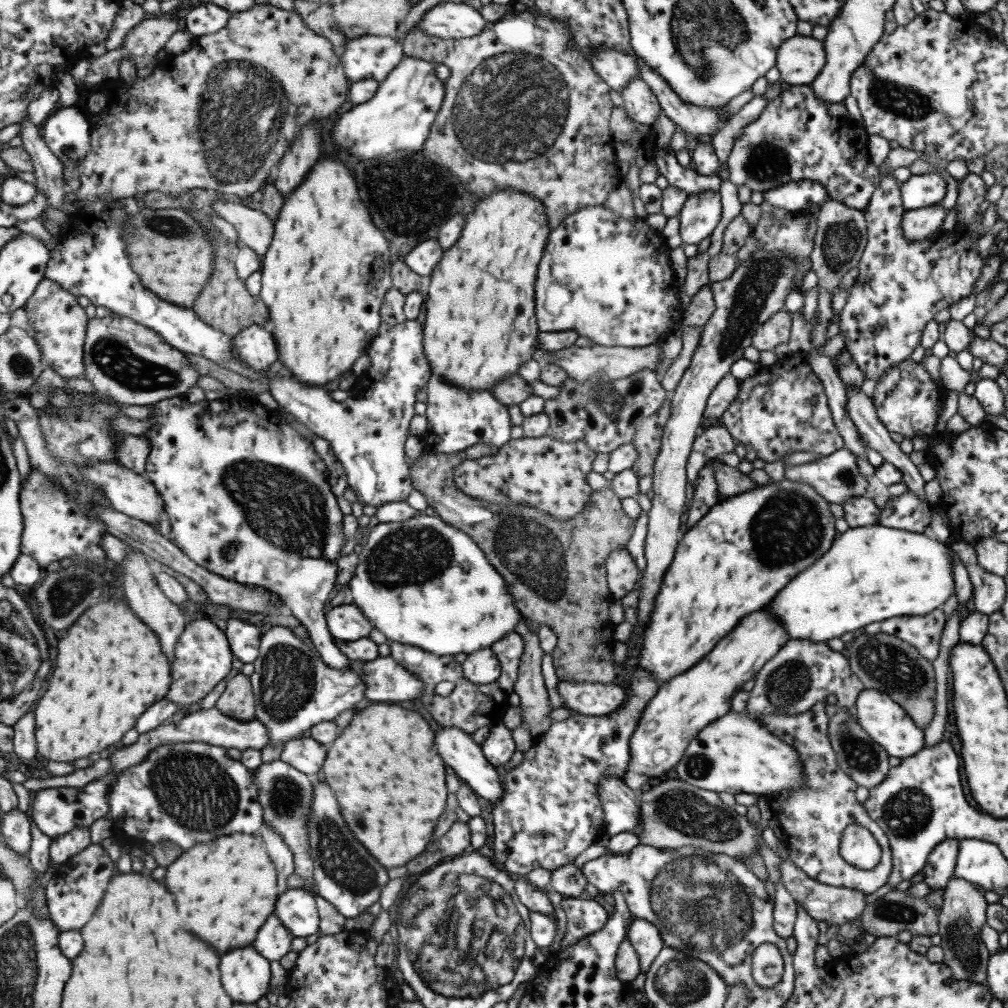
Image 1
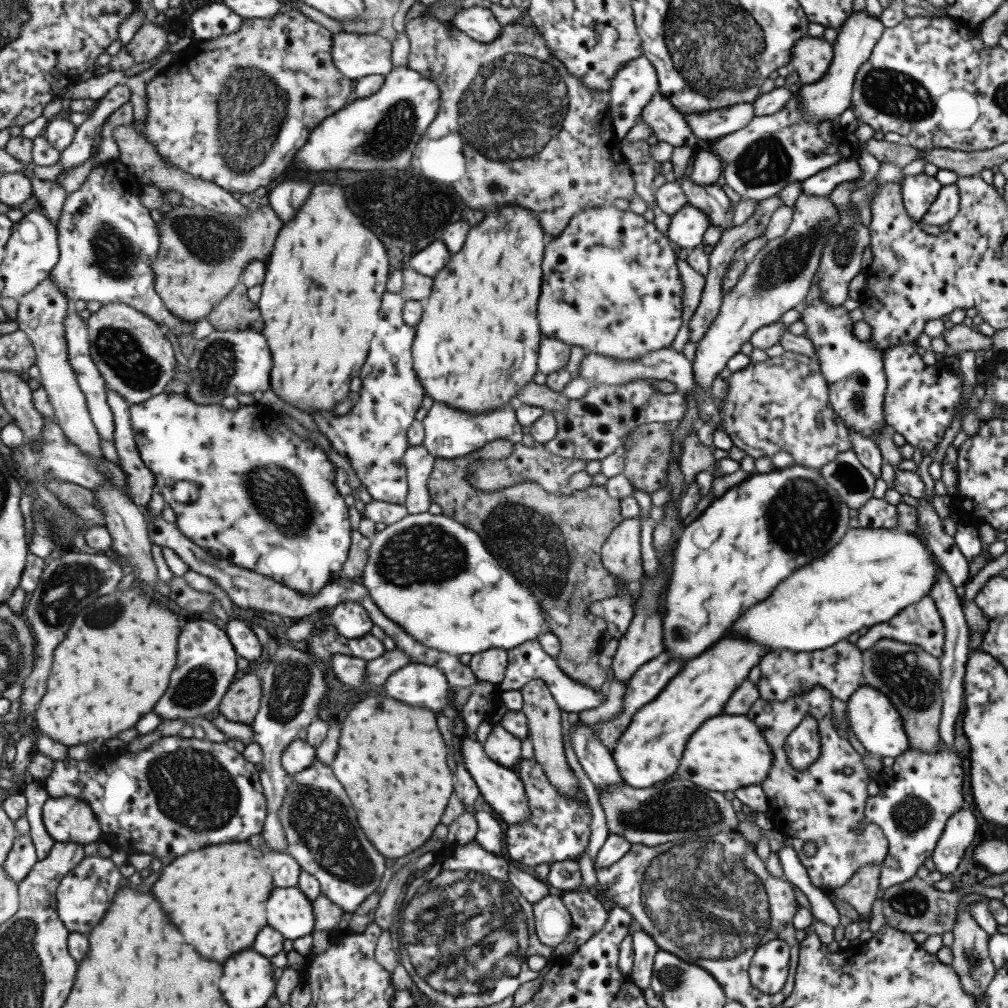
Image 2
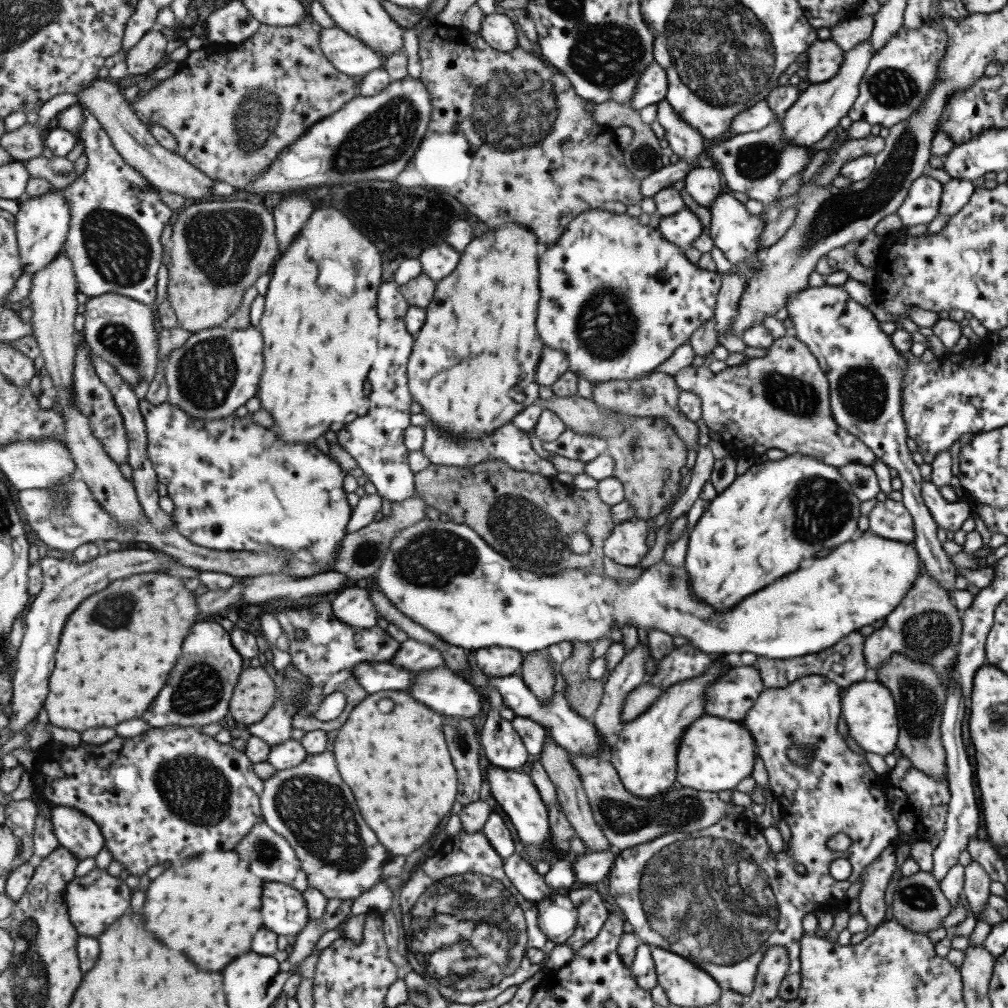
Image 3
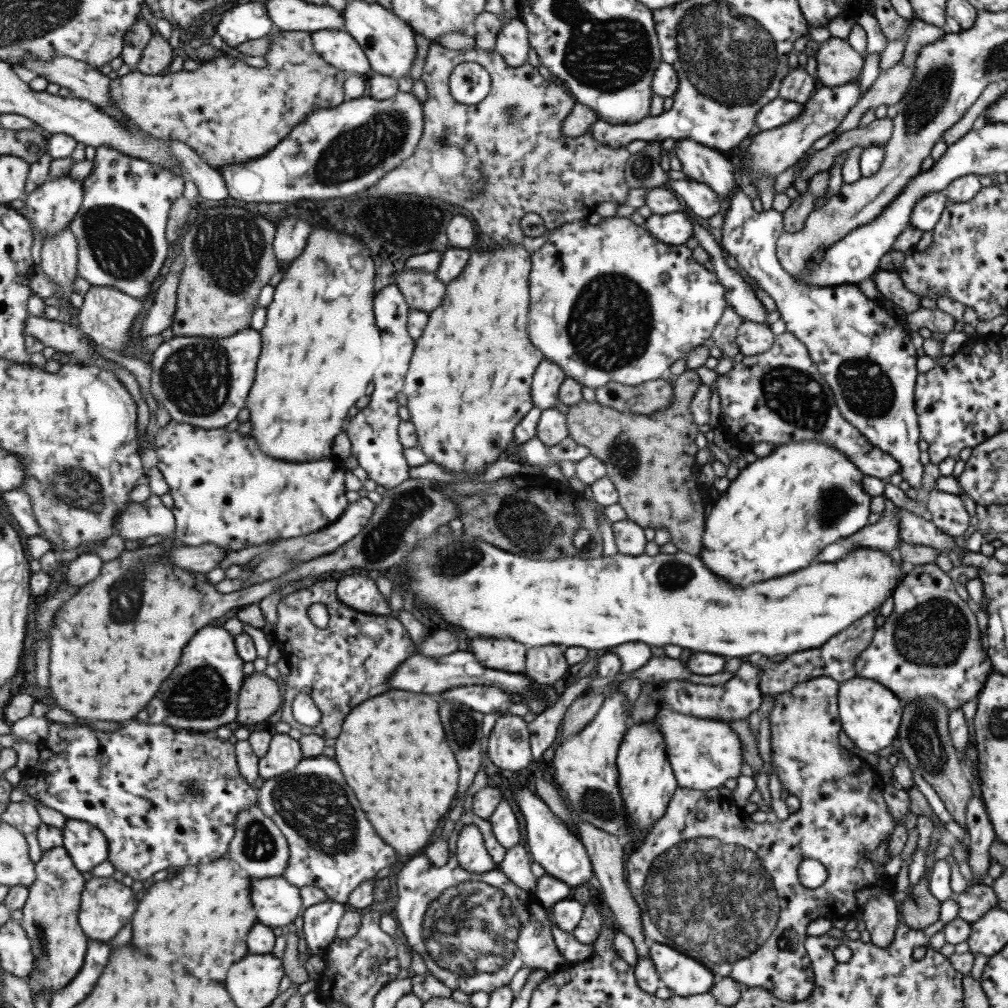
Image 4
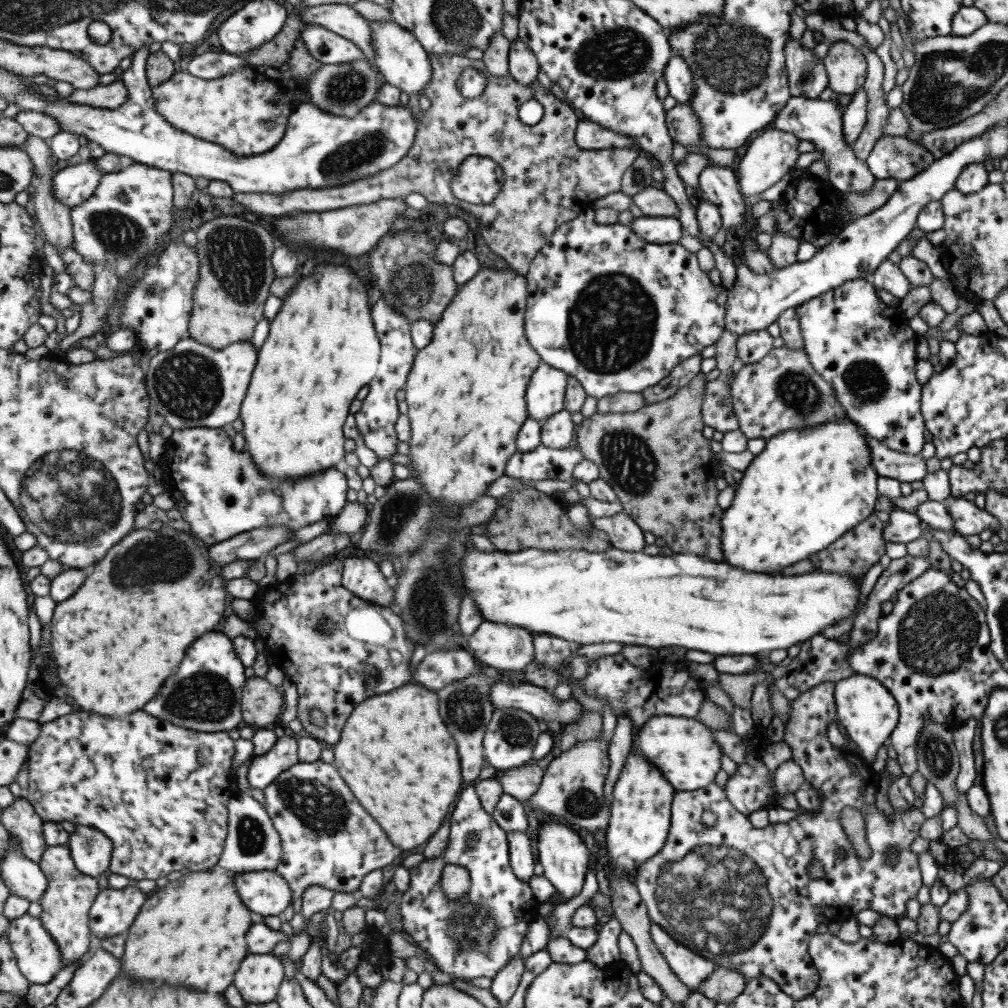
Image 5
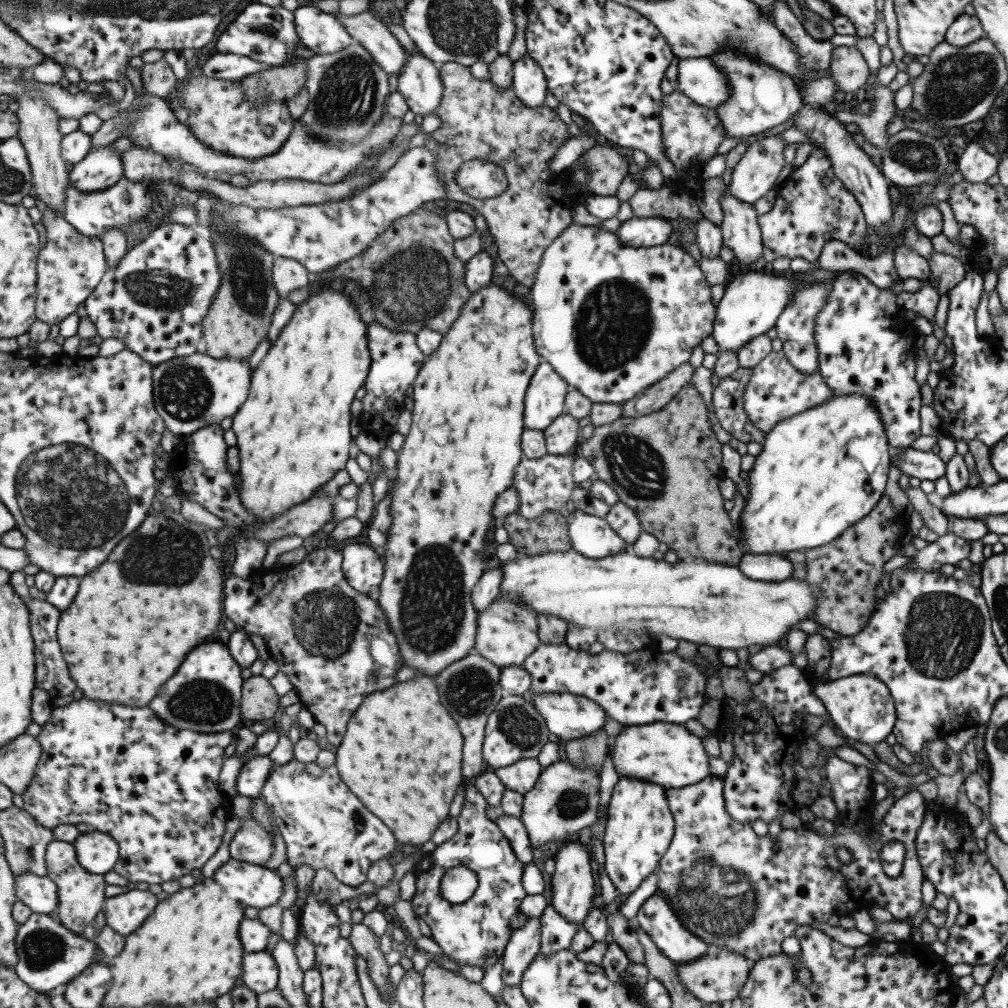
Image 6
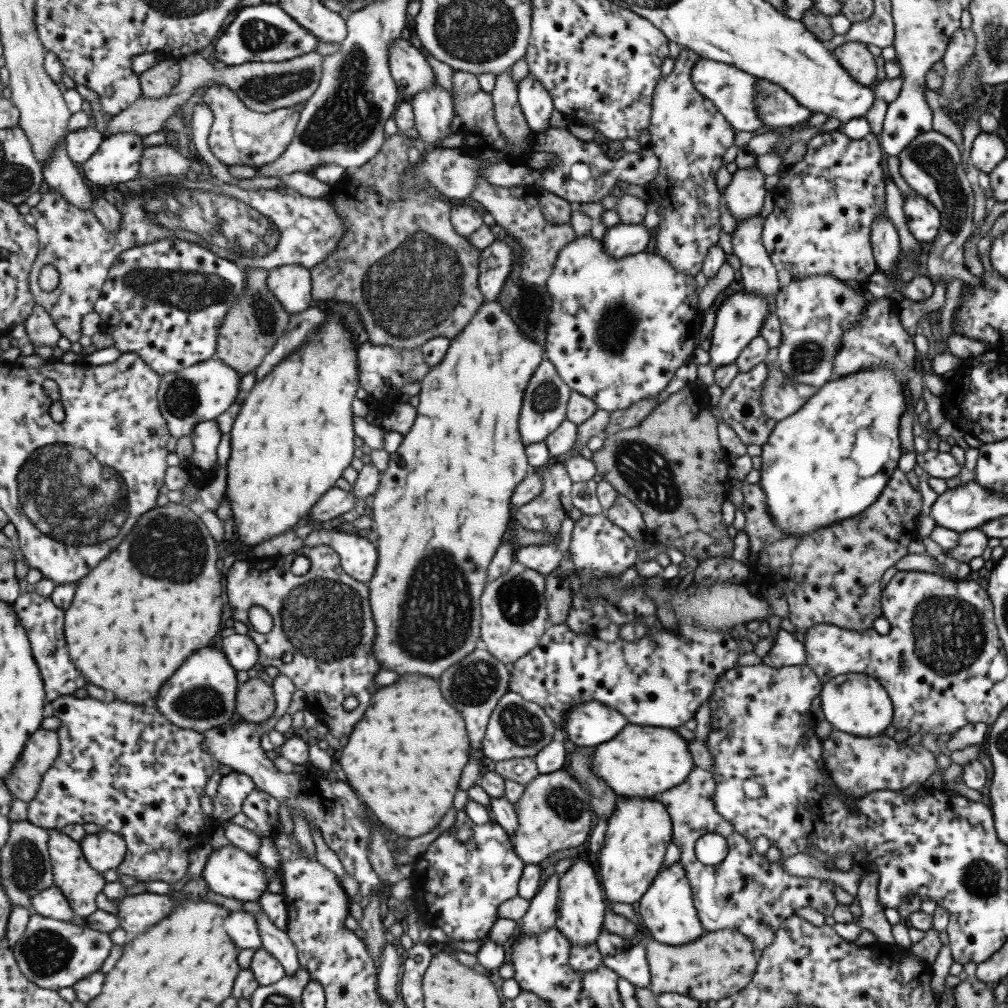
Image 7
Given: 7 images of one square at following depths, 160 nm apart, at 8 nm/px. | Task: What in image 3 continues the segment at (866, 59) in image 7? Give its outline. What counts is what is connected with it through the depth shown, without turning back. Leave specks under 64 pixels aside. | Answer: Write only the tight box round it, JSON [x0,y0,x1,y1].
[804,38,844,83]

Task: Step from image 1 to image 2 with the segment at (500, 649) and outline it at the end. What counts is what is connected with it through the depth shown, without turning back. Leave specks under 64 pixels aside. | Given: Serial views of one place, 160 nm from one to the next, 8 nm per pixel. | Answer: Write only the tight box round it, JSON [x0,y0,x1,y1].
[499,640,605,715]

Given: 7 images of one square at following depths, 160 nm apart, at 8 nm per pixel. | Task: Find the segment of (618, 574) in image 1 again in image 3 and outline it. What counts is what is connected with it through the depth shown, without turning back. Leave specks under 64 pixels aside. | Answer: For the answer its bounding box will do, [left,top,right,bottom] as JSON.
[602,516,649,566]

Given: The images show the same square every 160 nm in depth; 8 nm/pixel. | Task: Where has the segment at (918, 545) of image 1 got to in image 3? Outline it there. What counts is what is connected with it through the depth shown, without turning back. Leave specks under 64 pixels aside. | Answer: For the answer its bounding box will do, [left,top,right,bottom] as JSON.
[376,515,921,659]

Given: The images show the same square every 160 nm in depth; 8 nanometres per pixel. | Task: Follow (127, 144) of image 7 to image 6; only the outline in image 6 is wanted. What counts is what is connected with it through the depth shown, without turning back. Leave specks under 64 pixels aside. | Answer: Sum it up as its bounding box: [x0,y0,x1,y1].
[70,145,125,192]

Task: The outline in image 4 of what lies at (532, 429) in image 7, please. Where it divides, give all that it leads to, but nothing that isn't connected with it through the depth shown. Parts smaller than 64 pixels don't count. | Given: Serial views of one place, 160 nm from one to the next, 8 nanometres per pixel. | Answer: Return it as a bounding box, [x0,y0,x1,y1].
[532,359,568,410]

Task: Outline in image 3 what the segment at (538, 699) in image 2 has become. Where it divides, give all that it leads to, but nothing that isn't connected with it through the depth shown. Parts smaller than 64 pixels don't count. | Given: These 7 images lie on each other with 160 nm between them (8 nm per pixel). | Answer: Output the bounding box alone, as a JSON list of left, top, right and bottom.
[519,649,612,852]

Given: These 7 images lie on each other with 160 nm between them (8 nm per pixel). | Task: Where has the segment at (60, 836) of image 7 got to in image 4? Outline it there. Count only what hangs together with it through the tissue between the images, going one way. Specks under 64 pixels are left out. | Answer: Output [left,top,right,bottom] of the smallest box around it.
[19,846,91,995]

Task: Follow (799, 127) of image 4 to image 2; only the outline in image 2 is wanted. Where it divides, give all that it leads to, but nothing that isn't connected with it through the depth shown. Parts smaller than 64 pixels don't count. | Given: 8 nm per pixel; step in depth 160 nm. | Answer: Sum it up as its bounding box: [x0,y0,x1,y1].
[797,9,883,121]

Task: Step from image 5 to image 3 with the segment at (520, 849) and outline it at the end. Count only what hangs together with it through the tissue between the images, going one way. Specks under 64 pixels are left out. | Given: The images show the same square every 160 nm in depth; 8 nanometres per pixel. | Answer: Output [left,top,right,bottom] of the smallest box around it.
[504,854,553,902]

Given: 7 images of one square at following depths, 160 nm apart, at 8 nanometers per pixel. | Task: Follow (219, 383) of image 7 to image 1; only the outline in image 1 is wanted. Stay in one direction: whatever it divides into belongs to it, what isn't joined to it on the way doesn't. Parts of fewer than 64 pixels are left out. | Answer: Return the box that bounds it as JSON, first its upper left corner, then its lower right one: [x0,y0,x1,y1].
[233,324,280,371]

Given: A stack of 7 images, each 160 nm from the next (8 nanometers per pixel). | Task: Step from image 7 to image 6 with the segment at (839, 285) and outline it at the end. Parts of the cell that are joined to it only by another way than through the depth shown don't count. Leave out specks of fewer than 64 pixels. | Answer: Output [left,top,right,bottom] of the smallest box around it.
[774,284,830,374]

